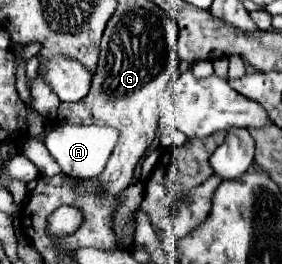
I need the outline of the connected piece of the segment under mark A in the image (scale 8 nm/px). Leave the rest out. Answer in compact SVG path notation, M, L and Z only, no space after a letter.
M58 124L58 126L52 126L44 136L44 144L50 150L50 154L56 158L56 162L60 164L62 172L80 180L98 178L102 174L116 142L118 142L118 132L114 132L110 126Z

